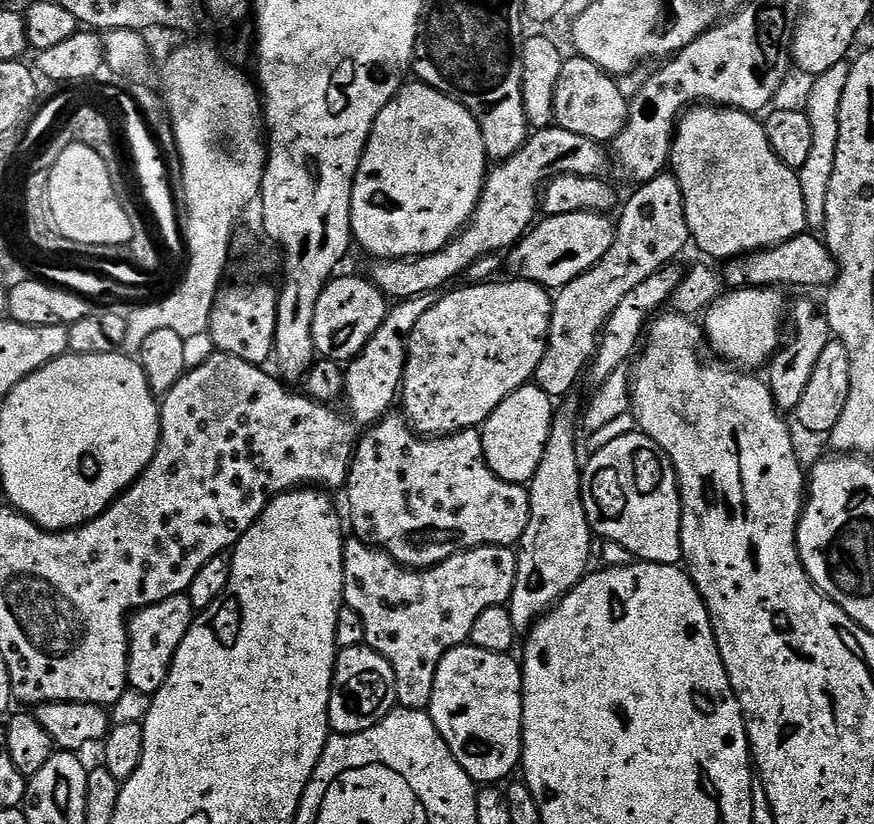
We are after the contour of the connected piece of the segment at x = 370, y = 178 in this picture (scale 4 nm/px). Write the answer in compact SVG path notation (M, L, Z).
M408 82L396 93L396 97L383 108L374 122L372 132L368 136L368 145L364 147L364 153L360 159L360 165L356 171L356 178L352 181L352 239L357 245L361 244L366 251L376 260L407 260L413 256L429 256L446 247L468 223L470 217L480 201L480 195L484 189L484 178L490 171L490 161L486 154L486 146L482 142L482 130L466 110L454 98L434 90L428 84Z

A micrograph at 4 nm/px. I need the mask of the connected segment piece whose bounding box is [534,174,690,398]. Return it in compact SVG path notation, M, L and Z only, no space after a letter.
M661 174L653 180L643 181L637 188L640 189L625 202L624 209L623 204L619 209L614 244L606 250L602 262L555 293L546 350L534 377L536 387L548 396L560 398L571 393L568 391L575 386L579 376L581 379L596 354L600 333L604 331L610 314L614 314L614 306L618 306L630 290L646 282L646 278L673 263L684 247L689 247L686 210L676 177Z

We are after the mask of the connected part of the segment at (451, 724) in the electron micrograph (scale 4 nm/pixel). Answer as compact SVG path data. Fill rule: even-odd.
M467 643L461 647L450 650L442 658L442 662L438 662L438 670L434 674L434 694L430 706L426 710L431 716L434 726L438 726L438 734L442 734L442 738L446 742L446 746L450 746L450 750L454 754L454 758L458 762L458 766L462 766L462 770L466 770L466 774L475 780L480 786L496 786L501 782L507 781L512 771L519 769L522 764L524 755L524 719L522 718L522 710L524 709L524 674L522 664L519 659L515 660L515 655L506 652L491 652L490 650L482 650L476 648L472 643Z

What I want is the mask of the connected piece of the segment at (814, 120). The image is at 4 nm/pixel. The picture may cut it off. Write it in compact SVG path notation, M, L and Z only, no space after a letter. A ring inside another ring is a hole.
M848 64L830 66L821 76L811 81L806 111L810 118L810 131L814 133L814 142L810 146L810 155L806 166L798 169L802 198L806 202L808 228L823 229L826 222L826 194L830 191L830 174L834 174L834 154L838 154L838 106L842 106L842 90L846 90L846 77L850 74Z

